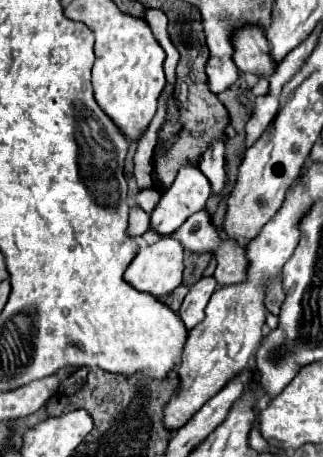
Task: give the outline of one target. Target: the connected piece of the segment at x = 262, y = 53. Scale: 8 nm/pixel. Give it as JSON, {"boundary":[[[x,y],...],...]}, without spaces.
{"boundary":[[[247,25],[239,27],[231,35],[233,45],[233,63],[243,73],[253,73],[261,77],[269,77],[275,73],[275,63],[269,57],[269,43],[263,35],[263,27]]]}

